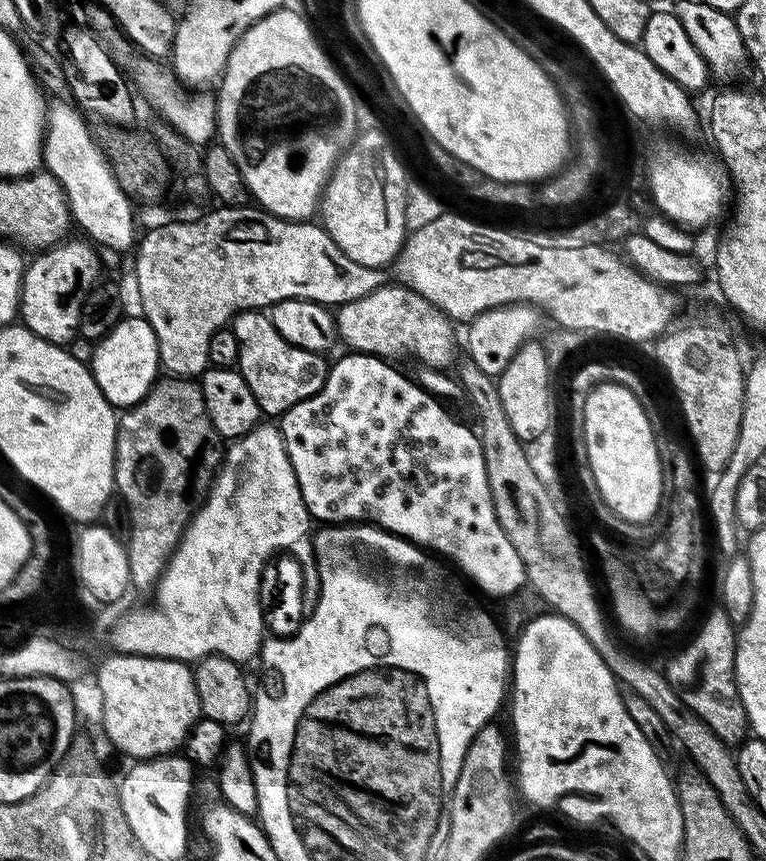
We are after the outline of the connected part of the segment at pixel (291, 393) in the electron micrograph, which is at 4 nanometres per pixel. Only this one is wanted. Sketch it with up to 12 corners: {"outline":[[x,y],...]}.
{"outline":[[271,315],[230,327],[238,371],[265,417],[322,390],[329,361],[278,334]]}

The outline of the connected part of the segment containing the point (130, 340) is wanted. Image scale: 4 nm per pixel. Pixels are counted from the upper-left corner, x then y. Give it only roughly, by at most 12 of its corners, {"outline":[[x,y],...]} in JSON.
{"outline":[[129,315],[95,345],[92,375],[117,409],[161,367],[148,321]]}

